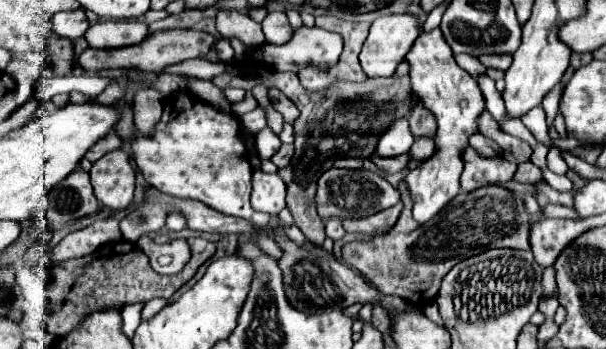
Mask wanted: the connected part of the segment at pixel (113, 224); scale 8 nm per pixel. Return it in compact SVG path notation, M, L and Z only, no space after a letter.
M111 215L105 219L97 219L85 229L69 233L61 243L57 243L47 255L53 259L53 263L63 263L71 259L79 259L85 255L91 255L97 247L109 243L109 241L119 241L119 221Z

